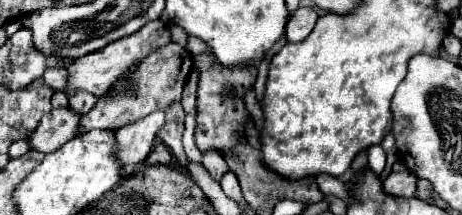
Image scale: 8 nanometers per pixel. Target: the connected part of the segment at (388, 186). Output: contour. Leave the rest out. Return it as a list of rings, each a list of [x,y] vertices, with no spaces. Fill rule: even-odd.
[[[411,171],[389,173],[383,177],[383,189],[395,197],[413,197],[415,183],[417,183],[417,175],[413,175]]]

